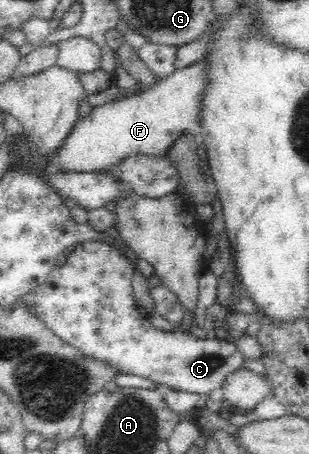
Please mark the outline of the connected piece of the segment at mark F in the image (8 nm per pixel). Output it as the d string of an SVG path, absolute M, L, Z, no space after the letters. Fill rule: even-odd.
M199 60L187 67L175 68L171 75L157 79L139 95L127 95L94 107L89 115L75 122L50 164L57 165L62 173L99 172L111 170L131 155L166 155L167 149L187 132L191 123L199 124L205 85L205 62Z

